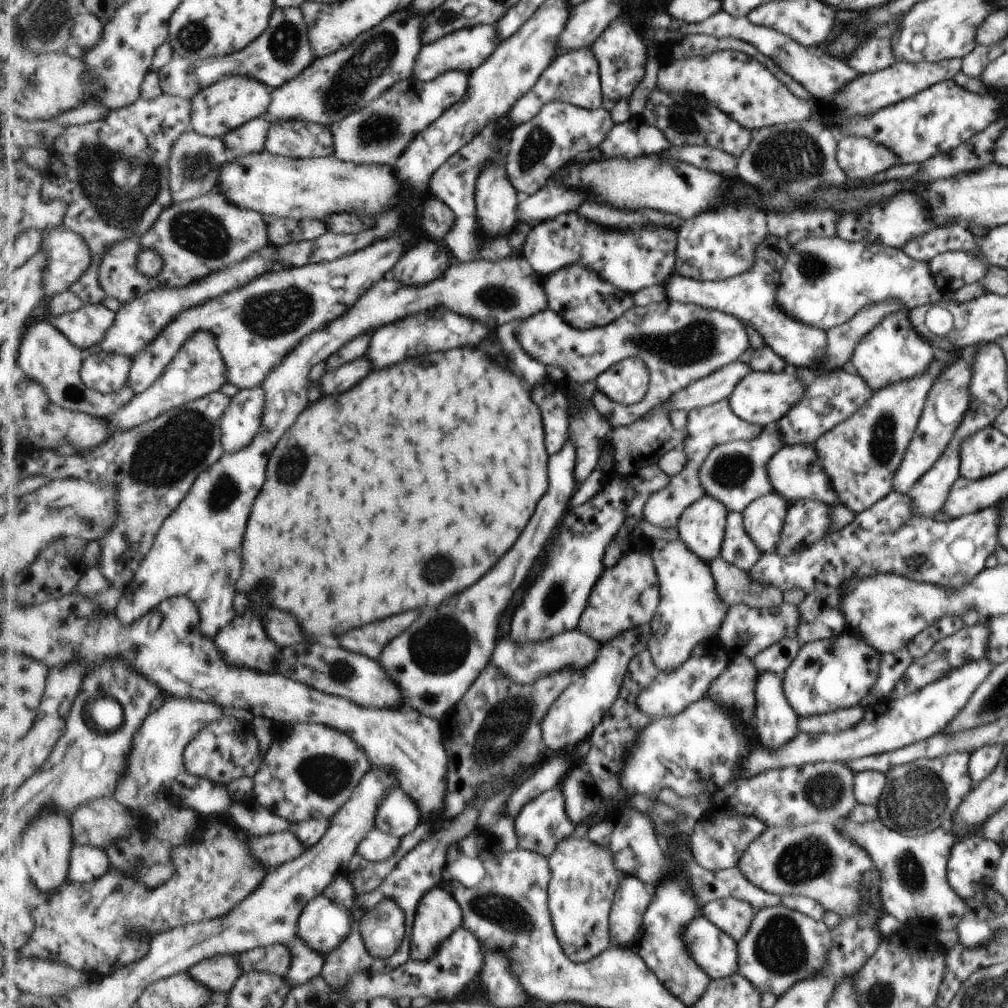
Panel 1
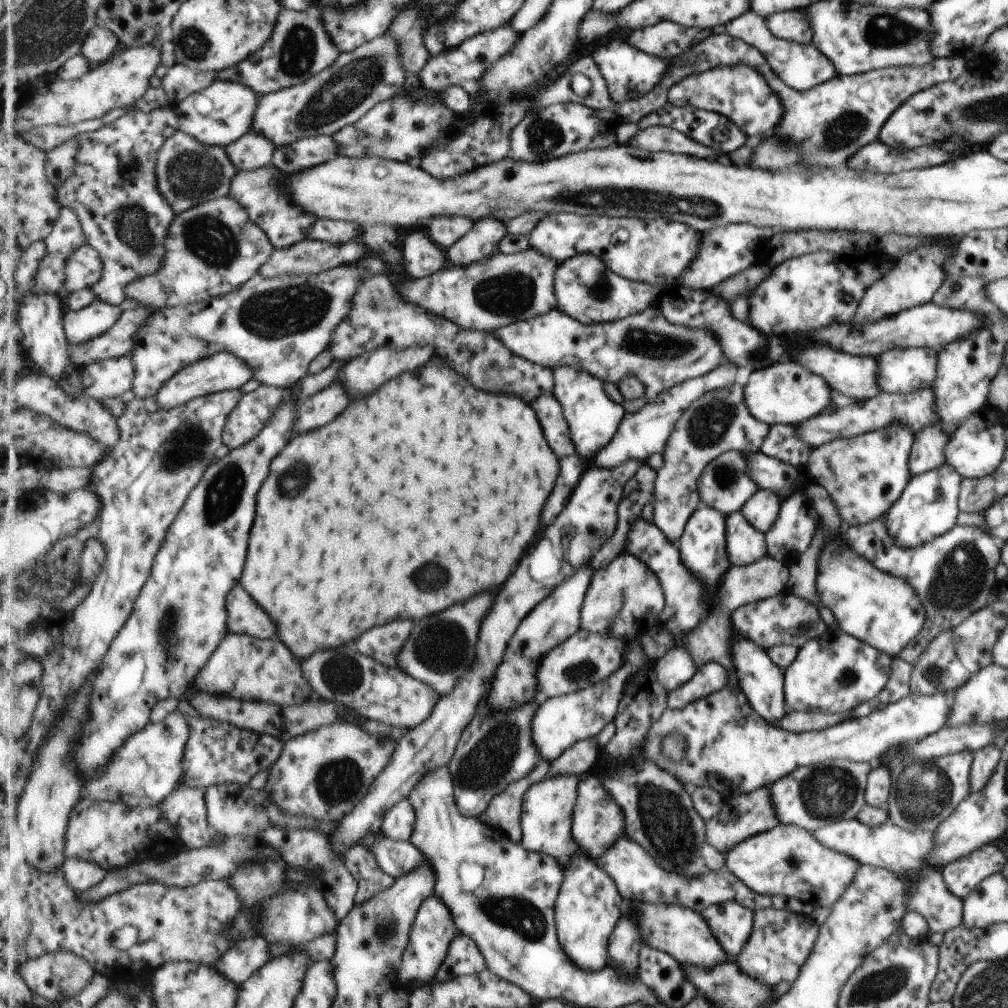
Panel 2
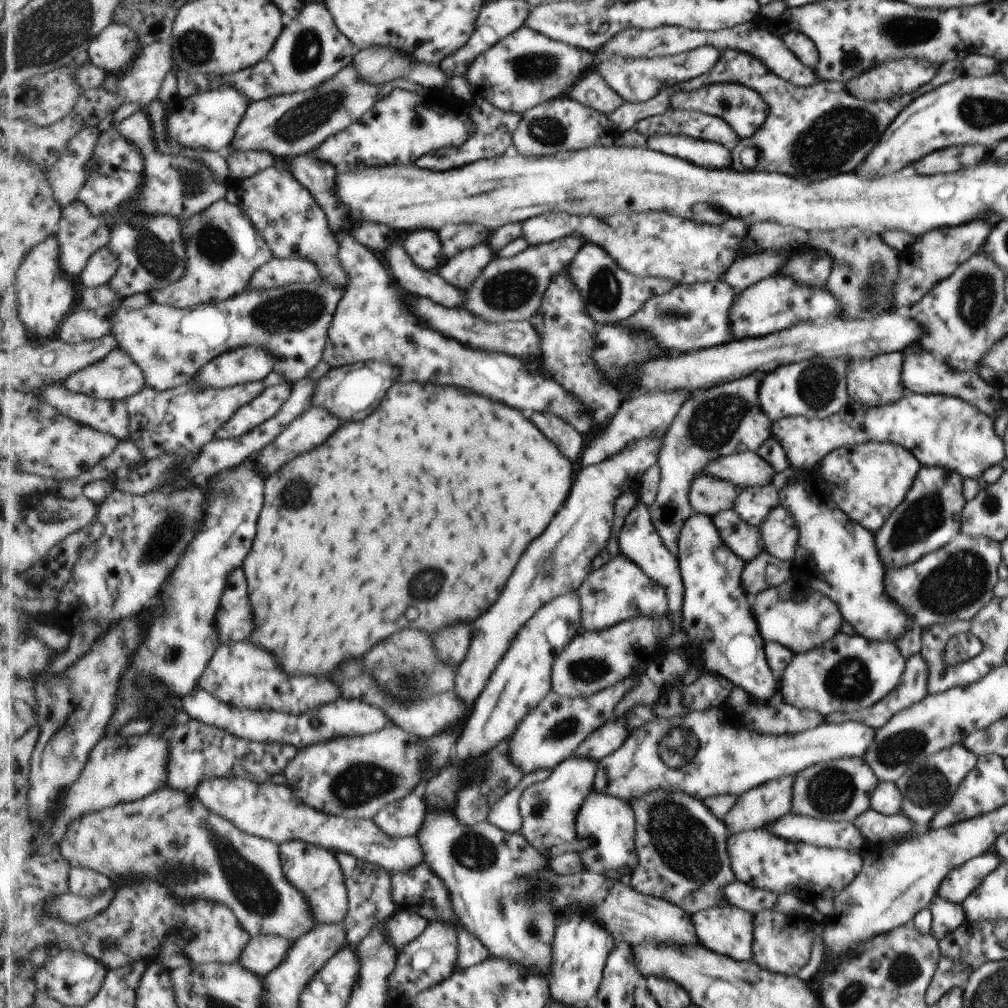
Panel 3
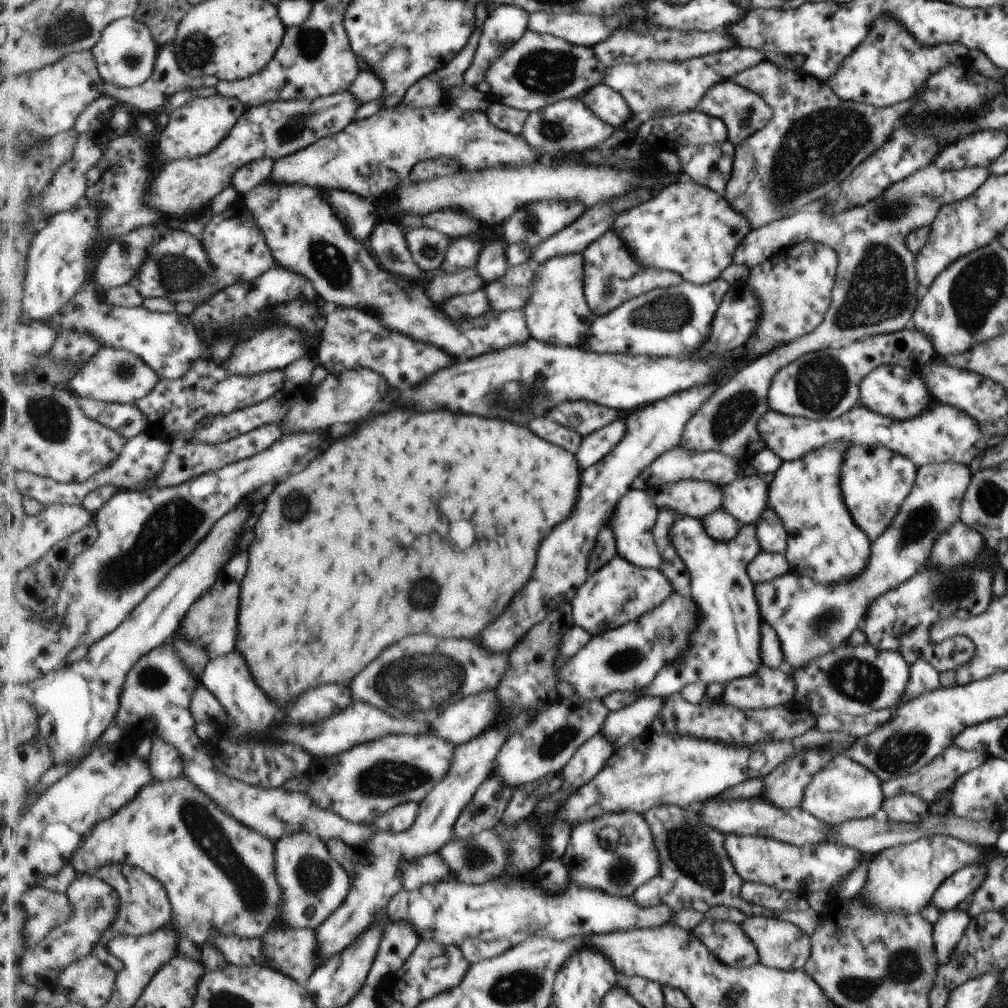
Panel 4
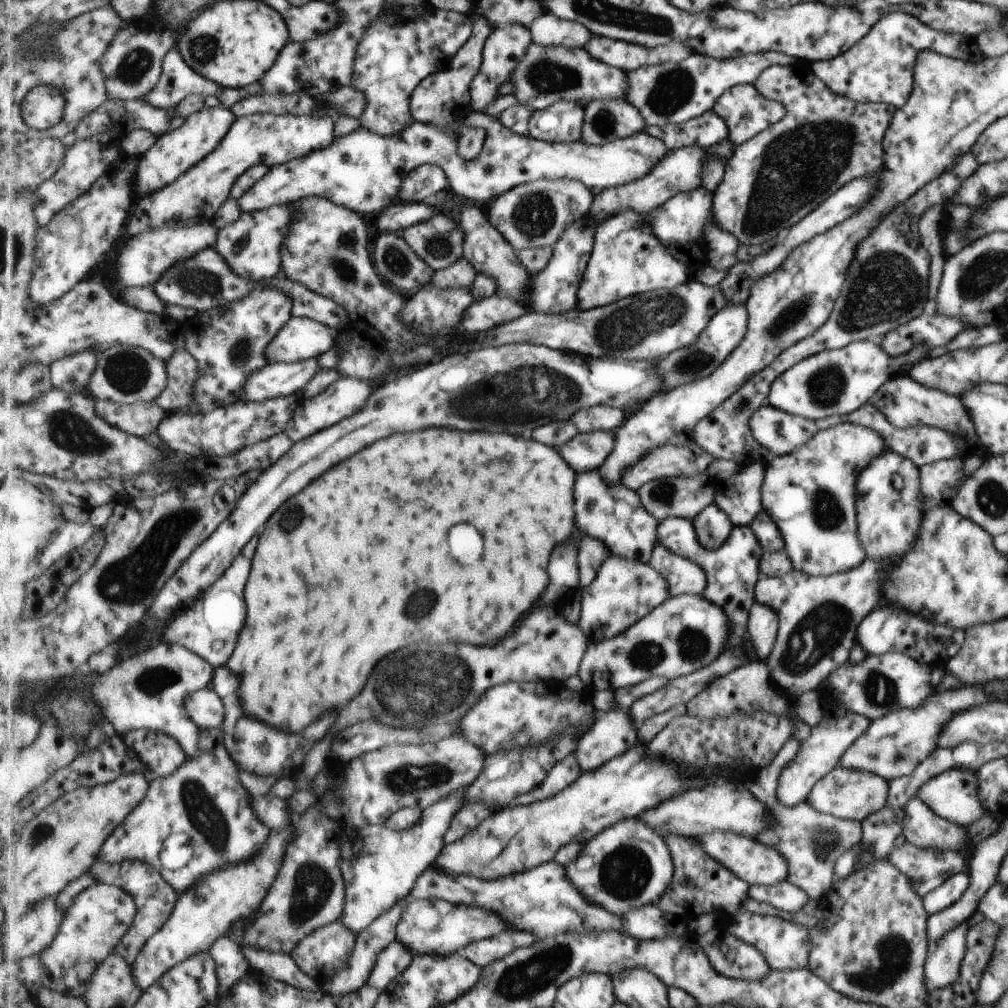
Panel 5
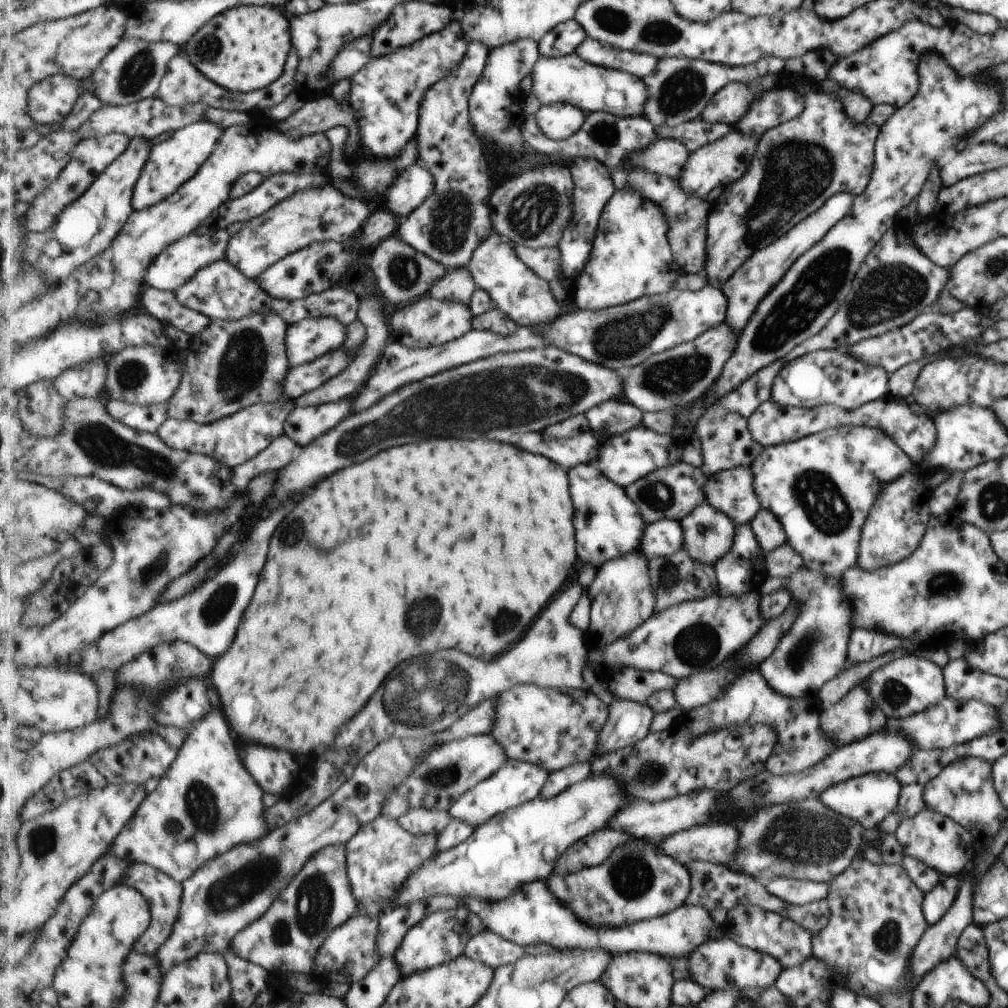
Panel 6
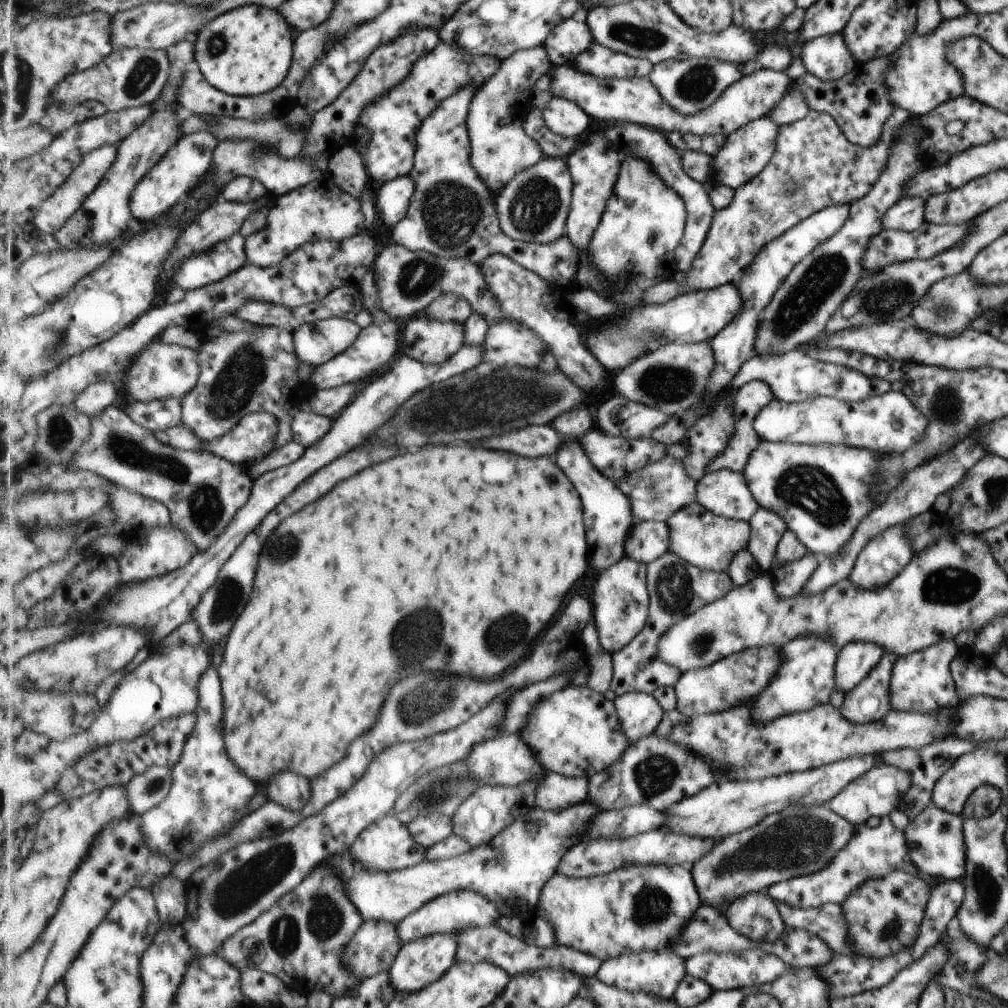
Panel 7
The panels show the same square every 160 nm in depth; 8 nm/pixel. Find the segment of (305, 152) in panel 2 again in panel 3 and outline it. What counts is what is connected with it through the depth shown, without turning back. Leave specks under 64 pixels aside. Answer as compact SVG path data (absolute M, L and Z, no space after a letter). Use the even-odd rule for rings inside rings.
M314 152L299 155L287 159L290 164L290 170L300 180L306 189L309 189L324 211L329 214L329 224L333 224L333 232L341 238L340 259L345 264L349 275L350 284L345 289L343 298L340 300L332 326L328 330L328 343L323 355L323 360L328 362L331 368L342 367L345 365L355 365L357 362L381 361L388 362L397 368L401 368L401 382L429 382L435 386L467 386L475 390L481 396L493 396L493 400L501 400L513 408L525 410L535 410L535 412L553 412L556 417L566 420L570 425L575 426L579 432L587 437L591 437L596 431L594 420L588 415L591 412L584 409L584 404L572 393L566 391L553 377L545 373L532 373L528 369L528 364L517 357L505 353L492 353L471 348L461 344L454 338L443 336L440 332L430 329L427 325L421 326L413 314L407 310L407 306L401 302L397 292L393 290L393 276L389 276L387 268L383 262L375 256L375 251L361 244L351 233L354 228L350 210L344 205L338 194L335 194L337 188L338 172L336 168L321 159L318 159Z

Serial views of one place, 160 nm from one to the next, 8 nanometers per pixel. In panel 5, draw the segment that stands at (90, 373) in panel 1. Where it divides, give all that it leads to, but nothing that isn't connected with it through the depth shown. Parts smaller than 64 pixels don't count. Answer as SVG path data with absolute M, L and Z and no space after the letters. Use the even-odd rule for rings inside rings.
M118 344L99 354L96 371L87 392L95 399L112 400L119 404L153 403L168 387L168 365L149 349L139 345Z

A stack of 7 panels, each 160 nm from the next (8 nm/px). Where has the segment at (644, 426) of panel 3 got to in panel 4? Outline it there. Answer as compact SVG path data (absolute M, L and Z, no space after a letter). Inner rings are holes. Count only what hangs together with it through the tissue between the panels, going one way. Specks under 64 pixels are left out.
M619 419L605 428L593 432L593 434L583 437L576 454L579 464L581 464L580 467L588 469L605 458L624 437L626 428L626 421L623 422Z

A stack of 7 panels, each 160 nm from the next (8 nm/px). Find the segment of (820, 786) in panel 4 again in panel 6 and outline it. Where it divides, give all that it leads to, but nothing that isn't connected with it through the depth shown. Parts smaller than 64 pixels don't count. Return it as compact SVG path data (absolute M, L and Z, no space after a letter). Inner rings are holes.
M867 773L843 783L837 783L818 796L818 799L833 812L857 821L864 829L875 827L897 806L899 783L891 773Z

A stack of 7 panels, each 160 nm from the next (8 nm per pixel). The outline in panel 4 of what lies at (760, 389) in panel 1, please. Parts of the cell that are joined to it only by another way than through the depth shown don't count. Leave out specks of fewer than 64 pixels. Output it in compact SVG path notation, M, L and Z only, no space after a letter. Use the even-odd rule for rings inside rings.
M913 328L857 340L835 350L813 351L776 372L768 388L768 408L814 421L836 419L858 405L861 382L877 367L902 365L906 369L917 370L929 364L934 356L932 342Z

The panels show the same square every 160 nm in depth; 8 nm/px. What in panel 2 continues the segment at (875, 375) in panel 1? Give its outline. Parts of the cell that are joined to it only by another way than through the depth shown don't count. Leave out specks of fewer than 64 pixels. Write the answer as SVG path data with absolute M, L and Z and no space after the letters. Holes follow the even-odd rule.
M932 348L890 349L873 357L878 364L878 387L886 393L911 394L933 388L939 354Z

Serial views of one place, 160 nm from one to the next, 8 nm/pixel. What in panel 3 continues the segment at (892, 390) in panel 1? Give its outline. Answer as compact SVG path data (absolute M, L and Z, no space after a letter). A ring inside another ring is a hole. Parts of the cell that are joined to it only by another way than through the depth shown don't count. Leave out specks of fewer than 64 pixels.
M871 442L828 452L814 468L813 474L831 484L835 490L831 493L831 500L849 520L874 533L903 502L920 467L919 461L908 449L891 443Z

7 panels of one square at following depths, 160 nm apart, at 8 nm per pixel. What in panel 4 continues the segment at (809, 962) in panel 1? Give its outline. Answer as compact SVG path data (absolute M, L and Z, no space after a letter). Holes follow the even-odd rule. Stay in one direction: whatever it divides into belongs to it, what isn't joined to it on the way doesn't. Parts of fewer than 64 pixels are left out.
M763 915L746 917L740 922L740 927L756 945L761 964L782 971L803 970L804 964L810 955L810 938L800 928L775 916L766 917Z

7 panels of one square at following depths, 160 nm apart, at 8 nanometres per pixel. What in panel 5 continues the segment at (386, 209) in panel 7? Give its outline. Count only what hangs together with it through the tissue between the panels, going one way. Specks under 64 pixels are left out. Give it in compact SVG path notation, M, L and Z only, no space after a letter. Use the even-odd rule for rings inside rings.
M425 163L411 171L400 190L399 201L425 203L435 198L438 192L446 190L450 182L446 172L439 166Z

